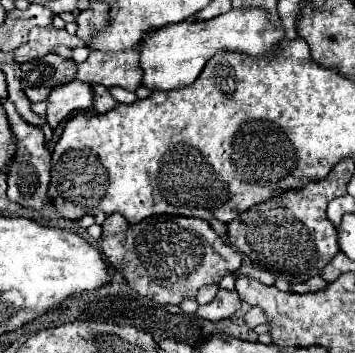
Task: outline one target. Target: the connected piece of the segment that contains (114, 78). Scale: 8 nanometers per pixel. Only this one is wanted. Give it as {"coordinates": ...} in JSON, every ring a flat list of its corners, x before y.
{"coordinates":[[139,45,125,51,102,55,100,51,91,51,89,57,79,65,77,79,85,83,99,83,103,87,123,87,135,91,141,85,139,69]]}

